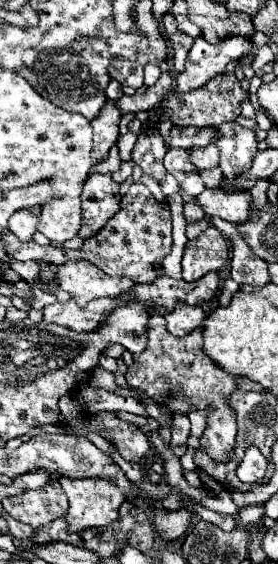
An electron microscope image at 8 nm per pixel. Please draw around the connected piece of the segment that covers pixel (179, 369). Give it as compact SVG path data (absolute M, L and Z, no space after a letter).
M163 317L149 319L147 325L147 349L133 355L133 367L127 369L125 379L131 389L143 391L153 401L165 405L173 415L189 415L191 411L209 409L207 427L199 439L199 449L213 461L227 463L235 451L237 421L229 407L229 397L235 389L235 377L229 377L223 369L217 369L202 351L202 330L193 330L184 338L171 335L165 329Z

